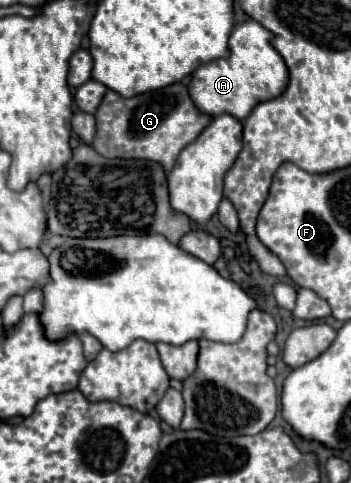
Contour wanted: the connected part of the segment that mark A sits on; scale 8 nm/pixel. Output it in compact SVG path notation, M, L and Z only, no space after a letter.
M253 19L235 25L229 37L229 57L209 61L193 73L193 79L189 83L189 95L195 107L209 117L229 113L241 121L251 113L257 103L281 95L287 87L289 73L283 57L269 43L271 37L273 35Z

